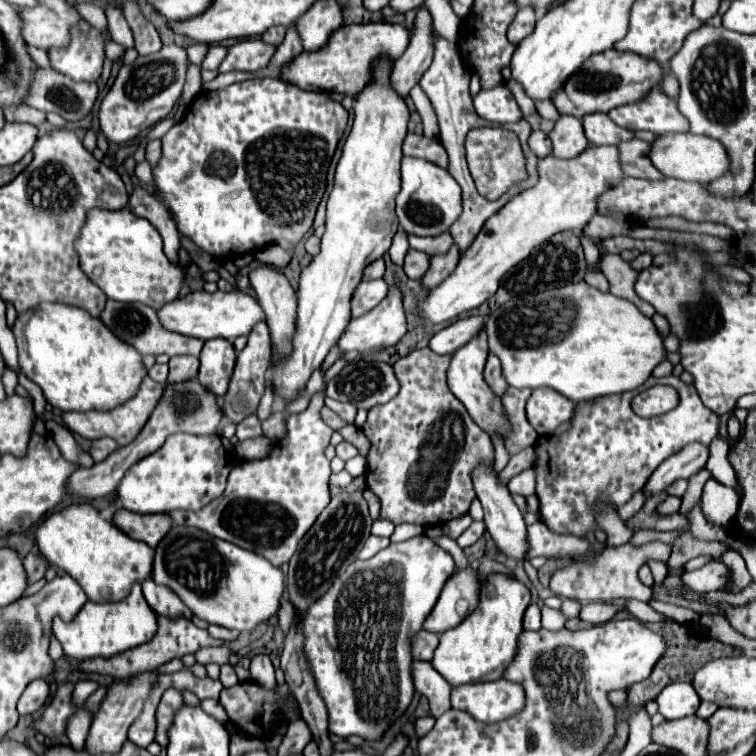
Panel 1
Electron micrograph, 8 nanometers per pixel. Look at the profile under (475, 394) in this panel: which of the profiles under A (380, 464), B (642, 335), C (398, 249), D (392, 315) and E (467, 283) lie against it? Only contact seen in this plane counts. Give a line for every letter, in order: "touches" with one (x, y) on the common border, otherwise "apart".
A: touches (462, 402)
B: touches (487, 341)
C: apart
D: apart
E: apart

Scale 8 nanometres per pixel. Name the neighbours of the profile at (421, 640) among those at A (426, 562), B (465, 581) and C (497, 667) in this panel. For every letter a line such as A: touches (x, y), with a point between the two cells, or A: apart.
A: touches (411, 644)
B: touches (430, 631)
C: touches (436, 648)

